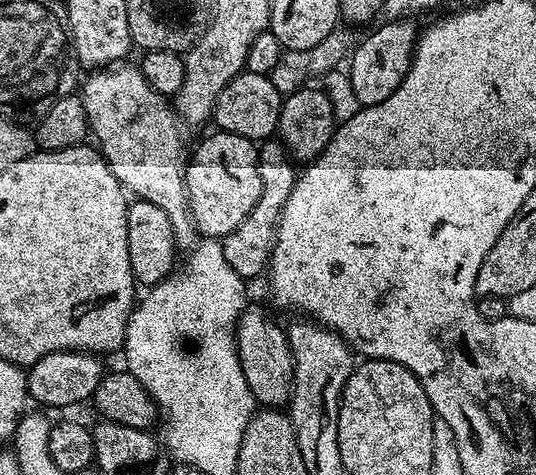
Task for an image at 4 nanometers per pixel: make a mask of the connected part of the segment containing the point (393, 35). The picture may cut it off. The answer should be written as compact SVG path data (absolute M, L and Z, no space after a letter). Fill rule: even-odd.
M387 20L379 26L363 43L356 45L349 54L349 73L353 84L353 93L357 96L360 107L381 104L405 80L411 67L415 52L417 29L411 20Z

